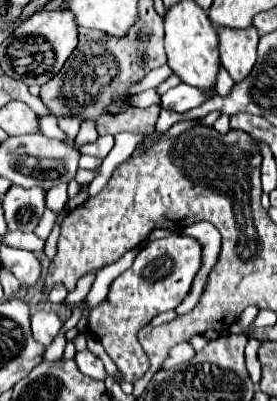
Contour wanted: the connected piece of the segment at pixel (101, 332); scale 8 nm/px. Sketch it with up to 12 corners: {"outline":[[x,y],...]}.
{"outline":[[193,237],[147,243],[89,313],[123,381],[149,359],[137,333],[175,309],[201,267]]}

